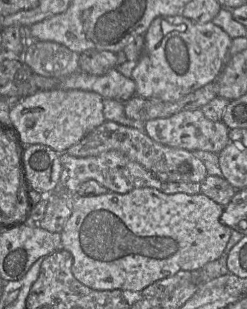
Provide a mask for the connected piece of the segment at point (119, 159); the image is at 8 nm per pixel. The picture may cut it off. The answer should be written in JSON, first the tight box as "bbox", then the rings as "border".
{"bbox":[52,151,201,198],"border":[[[108,151],[99,156],[85,158],[77,158],[64,152],[60,154],[60,162],[62,165],[60,180],[52,191],[52,194],[57,197],[73,198],[77,196],[81,184],[88,180],[95,180],[109,191],[118,194],[126,194],[133,189],[144,187],[154,188],[165,194],[195,195],[201,193],[201,183],[161,182],[139,163],[130,160],[118,151]]]}

